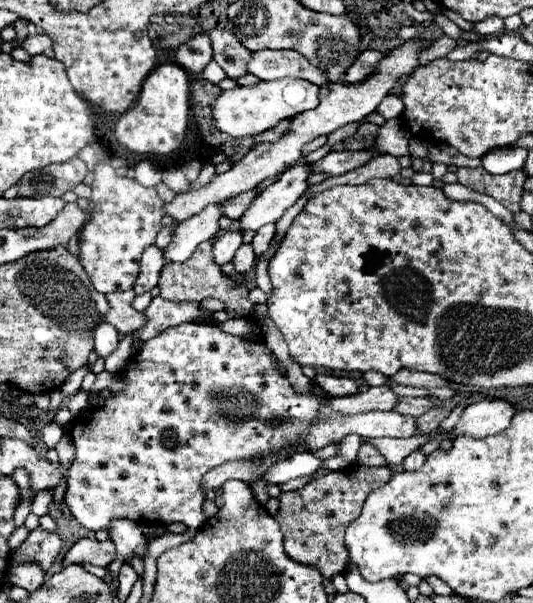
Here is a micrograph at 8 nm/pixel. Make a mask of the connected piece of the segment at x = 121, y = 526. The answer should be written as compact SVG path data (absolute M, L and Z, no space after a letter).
M113 520L113 528L109 528L109 534L117 546L117 558L107 569L110 574L109 579L116 579L121 562L145 556L149 540L141 532L139 524L133 524L131 520Z

